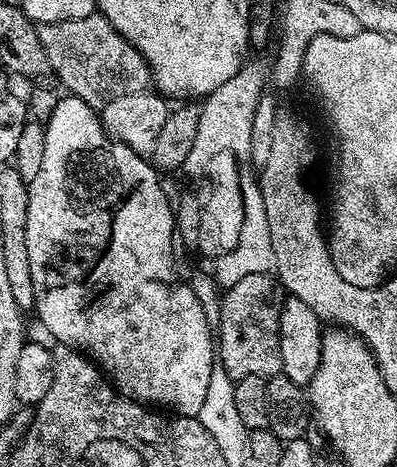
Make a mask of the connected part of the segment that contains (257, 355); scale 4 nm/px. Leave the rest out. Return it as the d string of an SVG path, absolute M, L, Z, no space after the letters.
M272 274L245 276L233 287L223 291L218 323L218 362L233 380L246 376L258 376L267 380L281 373L282 352L278 348L278 340L280 339L280 308L284 305L284 299L282 287Z

